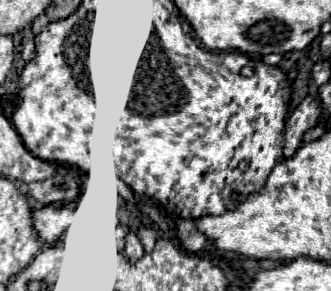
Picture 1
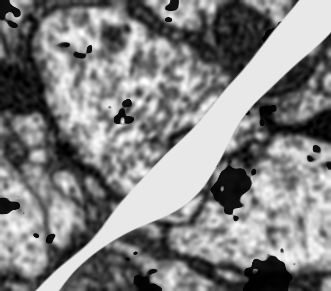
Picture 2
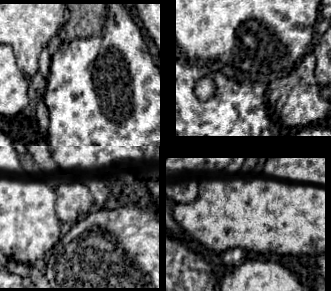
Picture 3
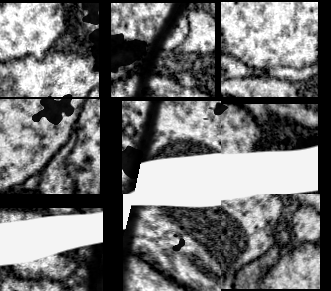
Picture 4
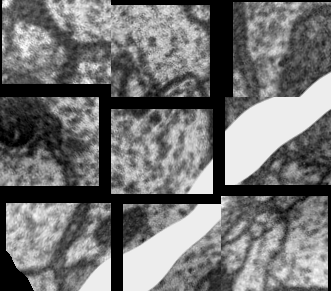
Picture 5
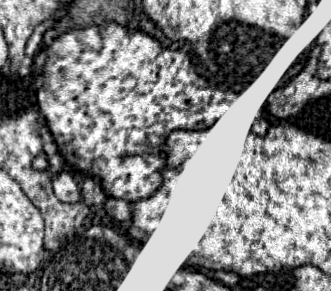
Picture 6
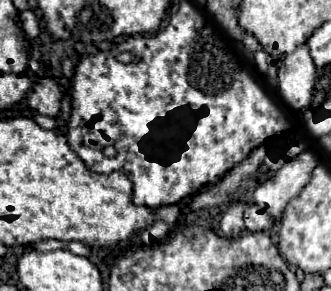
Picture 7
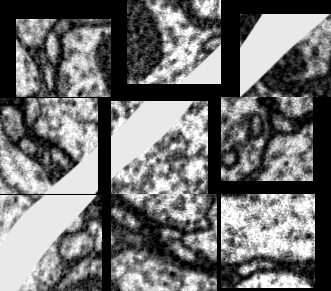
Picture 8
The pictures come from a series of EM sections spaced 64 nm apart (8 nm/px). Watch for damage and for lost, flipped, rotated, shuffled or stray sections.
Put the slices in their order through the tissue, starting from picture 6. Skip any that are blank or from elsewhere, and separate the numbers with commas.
6, 2, 5, 3, 8, 7, 1, 4

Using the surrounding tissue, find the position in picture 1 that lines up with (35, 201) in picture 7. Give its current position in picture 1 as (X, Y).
(320, 220)

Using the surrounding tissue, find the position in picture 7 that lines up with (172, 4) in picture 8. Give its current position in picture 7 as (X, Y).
(180, 17)

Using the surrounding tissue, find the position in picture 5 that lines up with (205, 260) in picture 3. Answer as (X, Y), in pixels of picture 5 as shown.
(237, 16)

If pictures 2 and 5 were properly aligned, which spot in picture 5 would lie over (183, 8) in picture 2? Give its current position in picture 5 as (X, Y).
(42, 176)

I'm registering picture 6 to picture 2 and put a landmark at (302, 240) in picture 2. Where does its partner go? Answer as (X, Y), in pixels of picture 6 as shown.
(296, 239)

